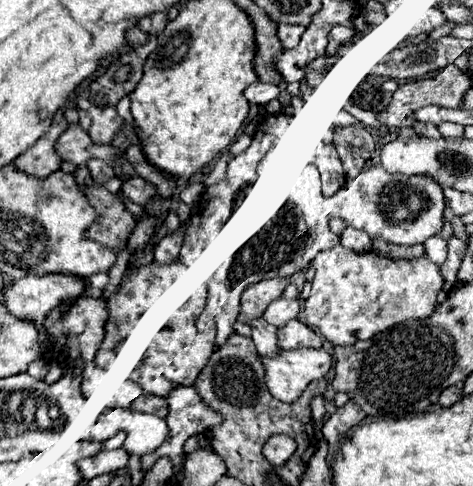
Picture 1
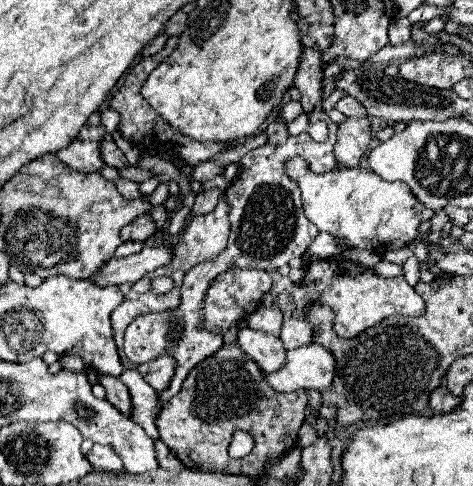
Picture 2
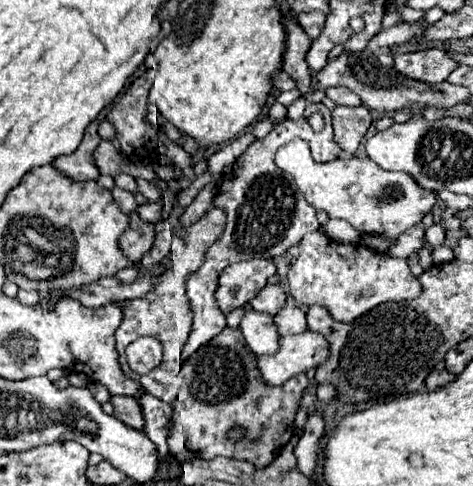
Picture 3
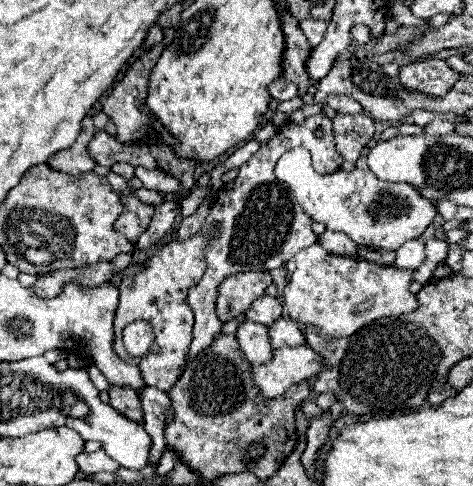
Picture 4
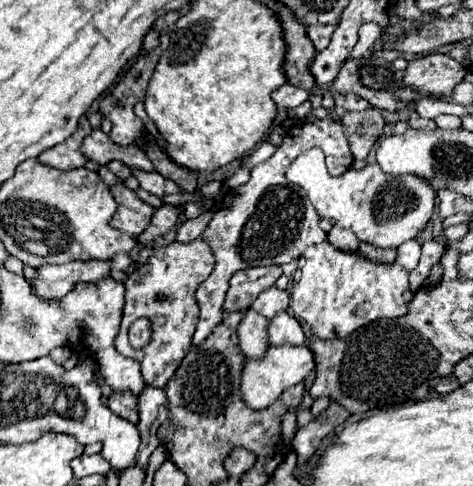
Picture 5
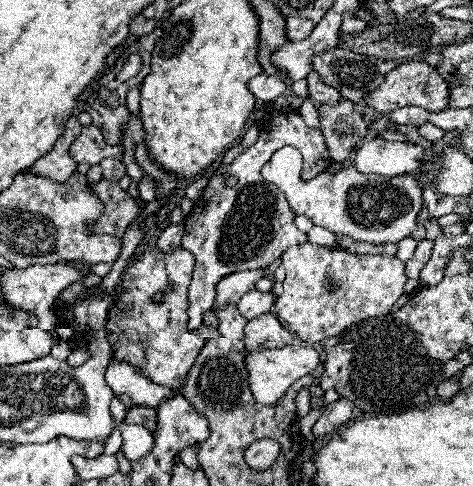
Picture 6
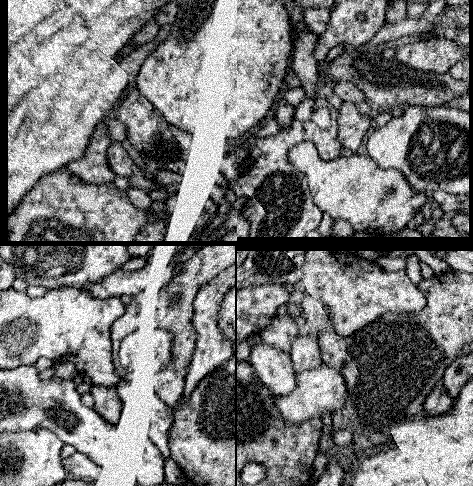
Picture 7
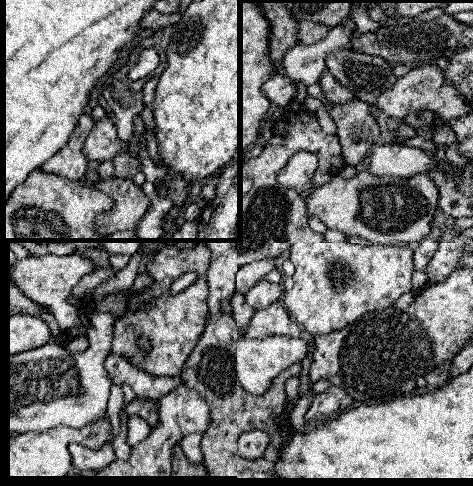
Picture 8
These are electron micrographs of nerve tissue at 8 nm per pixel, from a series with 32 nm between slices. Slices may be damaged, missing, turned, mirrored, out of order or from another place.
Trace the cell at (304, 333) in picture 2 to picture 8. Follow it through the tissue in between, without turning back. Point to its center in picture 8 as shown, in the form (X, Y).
(273, 320)

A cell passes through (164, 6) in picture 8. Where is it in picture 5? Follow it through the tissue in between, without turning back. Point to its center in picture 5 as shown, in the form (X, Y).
(167, 23)

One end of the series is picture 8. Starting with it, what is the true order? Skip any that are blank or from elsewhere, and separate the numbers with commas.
8, 6, 1, 5, 4, 3, 7, 2

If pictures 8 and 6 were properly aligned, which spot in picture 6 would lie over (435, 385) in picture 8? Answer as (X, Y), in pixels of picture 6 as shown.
(445, 395)

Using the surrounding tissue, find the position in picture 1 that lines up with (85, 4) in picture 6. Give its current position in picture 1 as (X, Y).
(75, 1)

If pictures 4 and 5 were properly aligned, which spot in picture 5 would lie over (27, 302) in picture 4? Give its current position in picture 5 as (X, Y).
(36, 299)

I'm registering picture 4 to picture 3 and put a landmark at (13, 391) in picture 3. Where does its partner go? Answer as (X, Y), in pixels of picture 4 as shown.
(10, 373)

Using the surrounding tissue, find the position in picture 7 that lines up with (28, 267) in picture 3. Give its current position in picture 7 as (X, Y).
(37, 265)

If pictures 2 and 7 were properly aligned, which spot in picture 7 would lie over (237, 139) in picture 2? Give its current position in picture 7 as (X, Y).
(243, 129)

